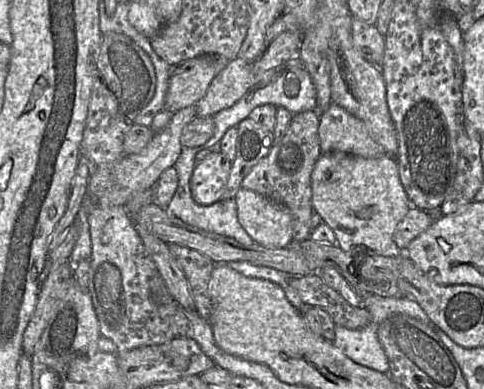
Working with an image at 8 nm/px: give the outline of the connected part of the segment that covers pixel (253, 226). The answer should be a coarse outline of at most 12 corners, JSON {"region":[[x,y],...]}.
{"region":[[243,187],[239,223],[266,248],[293,241],[292,214],[282,203]]}

